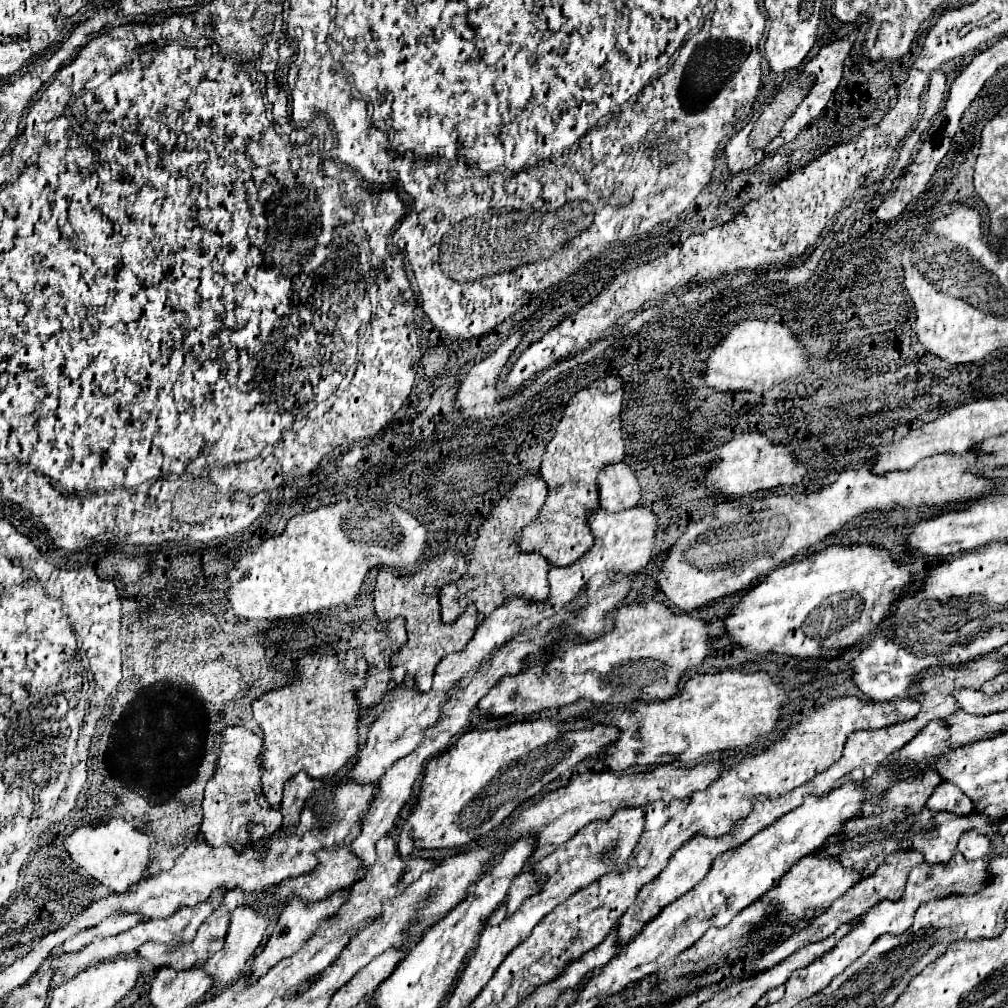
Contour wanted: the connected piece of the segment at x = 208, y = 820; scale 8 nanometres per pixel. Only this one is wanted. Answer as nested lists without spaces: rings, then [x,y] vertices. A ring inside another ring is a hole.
[[[227,727],[221,731],[221,753],[217,759],[217,769],[215,769],[213,777],[209,779],[209,783],[205,785],[205,799],[203,799],[201,837],[205,839],[207,845],[235,845],[239,849],[245,849],[251,845],[265,843],[265,839],[269,839],[271,835],[275,835],[281,829],[281,813],[275,811],[267,803],[263,789],[261,789],[261,767],[257,763],[257,755],[261,753],[261,749],[263,749],[263,739],[245,727]],[[249,821],[257,821],[257,823],[265,825],[265,829],[267,829],[265,839],[261,839],[257,843],[249,841],[249,835],[247,835],[247,823]]]

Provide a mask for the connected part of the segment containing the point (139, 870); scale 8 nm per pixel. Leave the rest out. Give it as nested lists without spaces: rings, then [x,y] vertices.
[[[113,817],[107,823],[95,823],[95,825],[87,823],[75,827],[75,831],[69,837],[65,837],[63,847],[69,851],[75,863],[83,861],[81,869],[87,875],[107,885],[115,893],[125,893],[125,889],[137,883],[145,875],[145,865],[149,865],[151,859],[149,835],[133,829],[133,825],[129,825],[121,817]]]

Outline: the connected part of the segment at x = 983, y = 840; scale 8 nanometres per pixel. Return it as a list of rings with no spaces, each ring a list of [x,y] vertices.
[[[967,831],[961,835],[959,843],[957,843],[957,851],[963,853],[965,859],[969,861],[975,861],[975,859],[985,859],[987,853],[989,853],[989,847],[991,847],[991,841],[989,837],[977,833],[977,831]]]

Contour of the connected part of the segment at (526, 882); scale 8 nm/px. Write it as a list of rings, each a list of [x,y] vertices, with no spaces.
[[[521,873],[517,877],[517,881],[509,887],[509,897],[507,897],[507,905],[509,905],[509,913],[513,909],[517,909],[517,905],[521,905],[521,901],[525,901],[525,897],[529,893],[533,893],[533,889],[537,889],[537,881],[533,881],[533,877],[529,877],[529,873]]]

